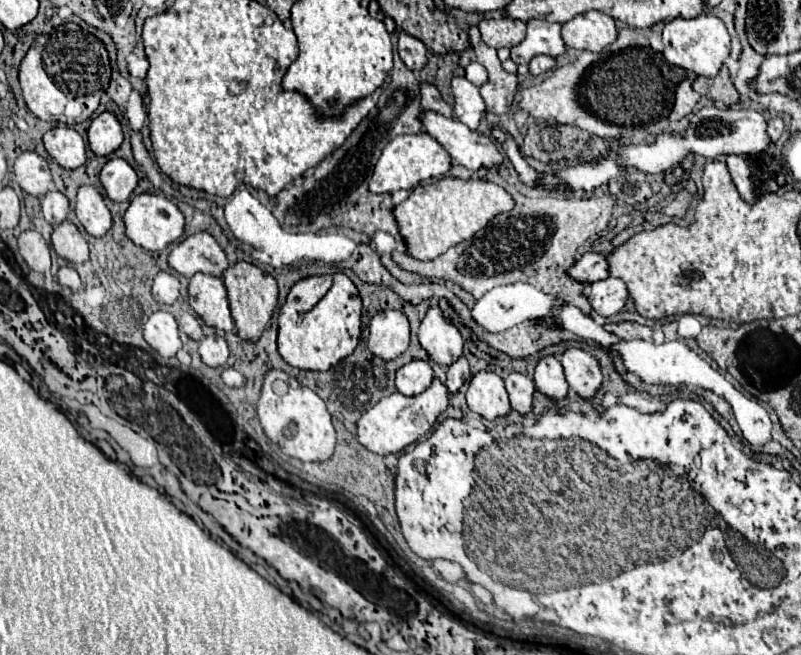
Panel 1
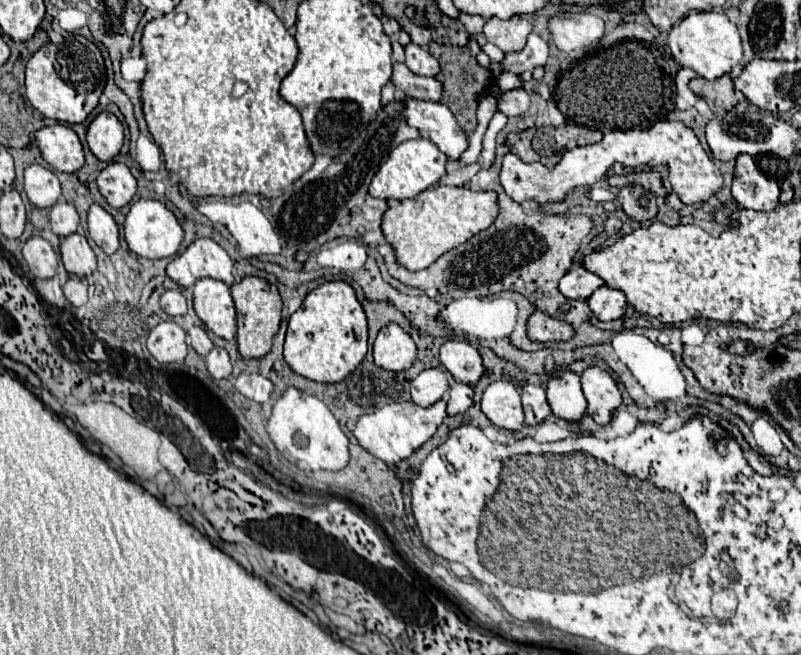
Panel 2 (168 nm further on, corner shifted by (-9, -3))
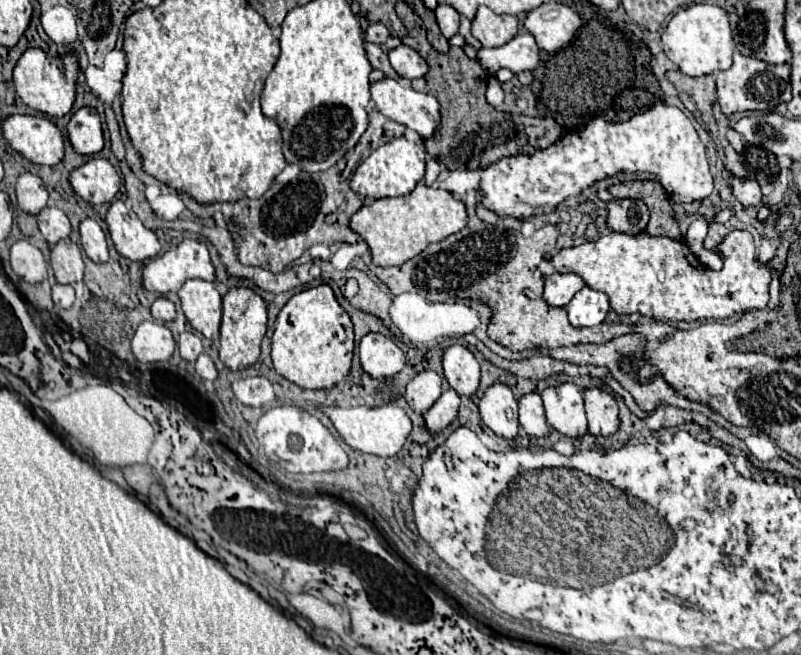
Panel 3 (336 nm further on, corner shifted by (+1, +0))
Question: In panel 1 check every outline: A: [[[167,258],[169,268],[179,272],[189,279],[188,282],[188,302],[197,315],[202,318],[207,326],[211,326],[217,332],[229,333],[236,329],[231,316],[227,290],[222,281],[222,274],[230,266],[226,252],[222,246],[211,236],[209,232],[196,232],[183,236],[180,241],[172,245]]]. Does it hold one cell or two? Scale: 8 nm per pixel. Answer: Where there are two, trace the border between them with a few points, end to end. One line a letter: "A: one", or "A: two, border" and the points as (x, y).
A: two, border (221, 277), (196, 272), (190, 279)

